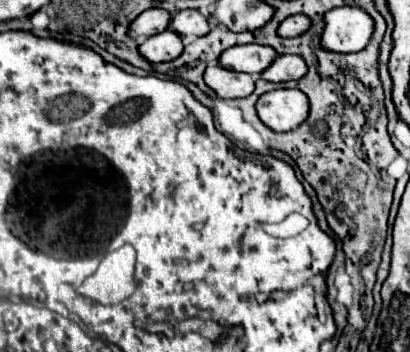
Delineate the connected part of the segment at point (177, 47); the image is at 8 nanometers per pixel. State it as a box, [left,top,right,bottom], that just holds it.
[139,30,183,62]

